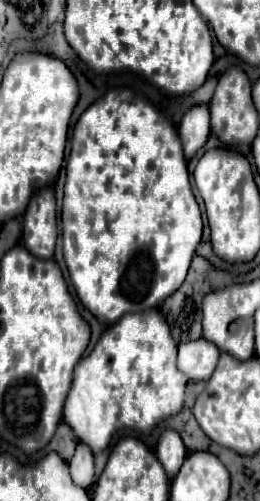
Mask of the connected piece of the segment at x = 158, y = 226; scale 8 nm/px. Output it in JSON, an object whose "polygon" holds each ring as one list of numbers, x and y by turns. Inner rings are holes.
{"polygon":[[113,90,99,98,95,104,91,104,79,118,75,130,73,130,73,140,71,140,71,154,67,160,67,182,65,182,65,196,63,196,63,212,61,212,61,226,63,226,63,254,65,254,65,264,69,268,71,284,75,286,75,292,81,300,81,304,101,322,101,324,115,324,123,314,129,314,131,310,143,312,147,308,159,308,167,296,171,296,185,280,191,258,201,242,201,232,203,232,203,220,199,212,199,204,193,196,191,184,189,184,189,172,187,172,187,162,183,156,181,140,177,136,177,130,173,124,159,112,155,110,147,100,141,96,135,96,129,90],[139,250,147,250,147,258,133,258,139,256]]}

